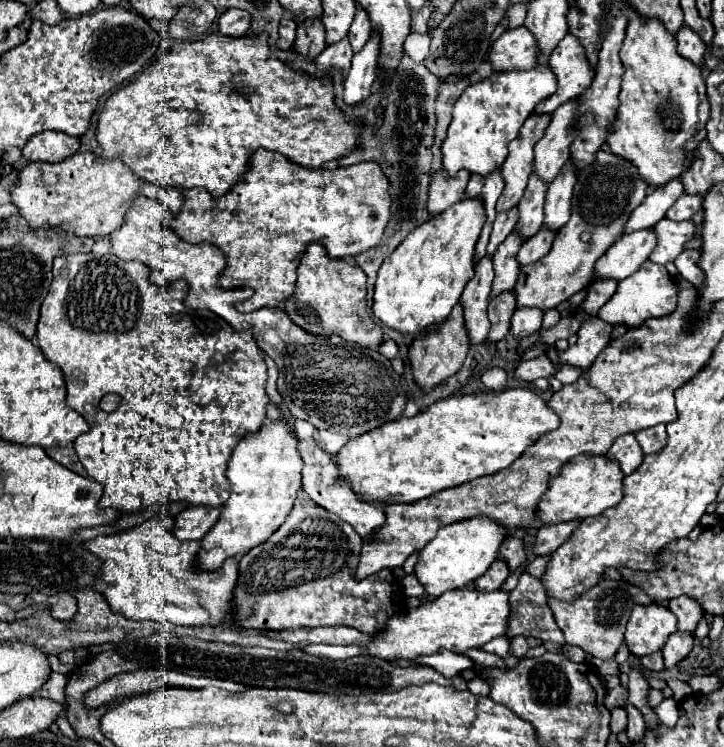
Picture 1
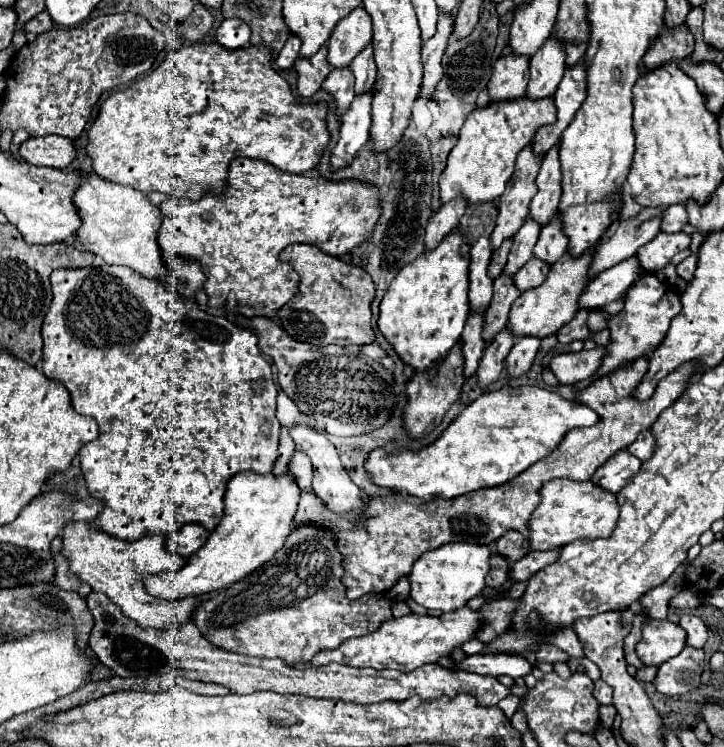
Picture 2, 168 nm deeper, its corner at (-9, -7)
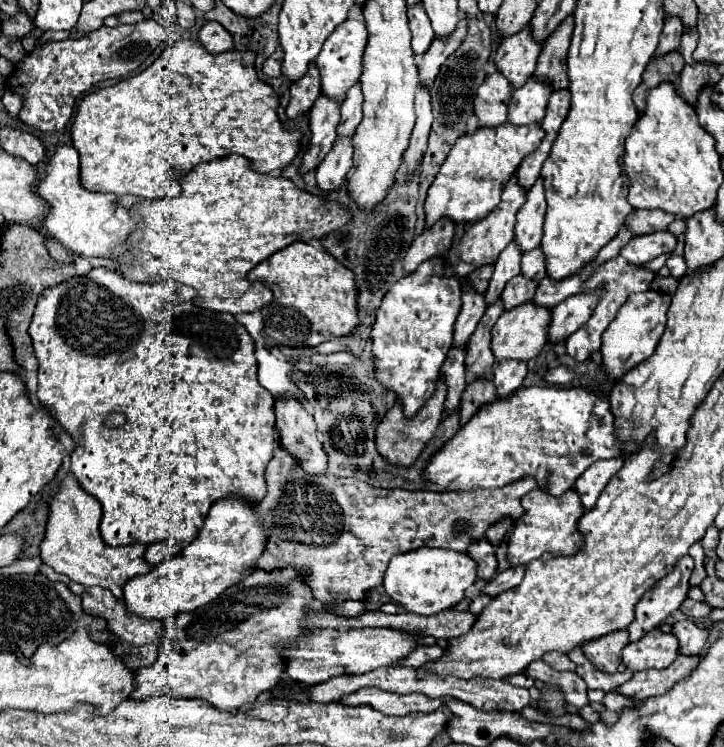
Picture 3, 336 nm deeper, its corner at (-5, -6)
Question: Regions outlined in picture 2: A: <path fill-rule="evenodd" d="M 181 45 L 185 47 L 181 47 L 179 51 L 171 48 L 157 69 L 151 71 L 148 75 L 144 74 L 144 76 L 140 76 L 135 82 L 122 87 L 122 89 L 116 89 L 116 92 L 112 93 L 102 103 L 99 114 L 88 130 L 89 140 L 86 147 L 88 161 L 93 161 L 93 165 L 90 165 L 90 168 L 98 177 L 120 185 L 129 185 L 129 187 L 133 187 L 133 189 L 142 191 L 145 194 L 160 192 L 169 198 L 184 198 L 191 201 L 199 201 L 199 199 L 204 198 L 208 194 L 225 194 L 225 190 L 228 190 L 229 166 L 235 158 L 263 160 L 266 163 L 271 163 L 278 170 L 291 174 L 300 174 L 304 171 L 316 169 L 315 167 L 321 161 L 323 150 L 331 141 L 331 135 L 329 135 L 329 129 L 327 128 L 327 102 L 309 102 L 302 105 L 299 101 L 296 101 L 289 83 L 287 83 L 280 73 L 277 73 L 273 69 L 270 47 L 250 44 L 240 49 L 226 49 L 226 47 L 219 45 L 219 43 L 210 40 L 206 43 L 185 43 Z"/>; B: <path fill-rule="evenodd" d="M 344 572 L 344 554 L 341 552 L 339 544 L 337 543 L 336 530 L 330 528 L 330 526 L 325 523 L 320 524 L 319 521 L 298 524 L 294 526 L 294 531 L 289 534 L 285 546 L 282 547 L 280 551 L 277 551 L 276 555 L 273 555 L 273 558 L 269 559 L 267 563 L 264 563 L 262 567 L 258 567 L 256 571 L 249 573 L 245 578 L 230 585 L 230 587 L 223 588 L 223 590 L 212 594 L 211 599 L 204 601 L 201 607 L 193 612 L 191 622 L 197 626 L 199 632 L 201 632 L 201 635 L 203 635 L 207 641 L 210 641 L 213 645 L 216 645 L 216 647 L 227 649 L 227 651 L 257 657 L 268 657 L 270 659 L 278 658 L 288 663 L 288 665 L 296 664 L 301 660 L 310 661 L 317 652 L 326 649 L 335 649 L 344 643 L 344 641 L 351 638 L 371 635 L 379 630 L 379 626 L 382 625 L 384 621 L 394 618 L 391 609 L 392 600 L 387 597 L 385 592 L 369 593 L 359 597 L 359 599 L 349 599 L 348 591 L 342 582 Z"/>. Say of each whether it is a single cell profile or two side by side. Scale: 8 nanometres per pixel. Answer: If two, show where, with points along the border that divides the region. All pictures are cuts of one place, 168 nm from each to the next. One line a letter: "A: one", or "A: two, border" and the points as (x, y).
A: one
B: one

